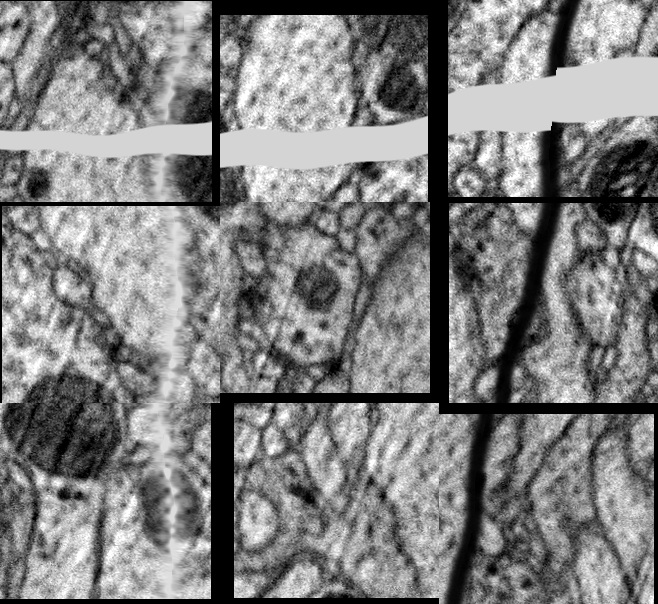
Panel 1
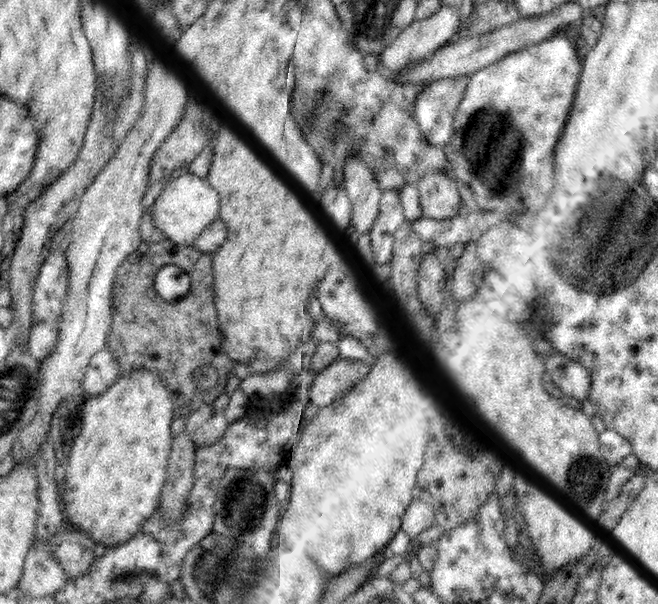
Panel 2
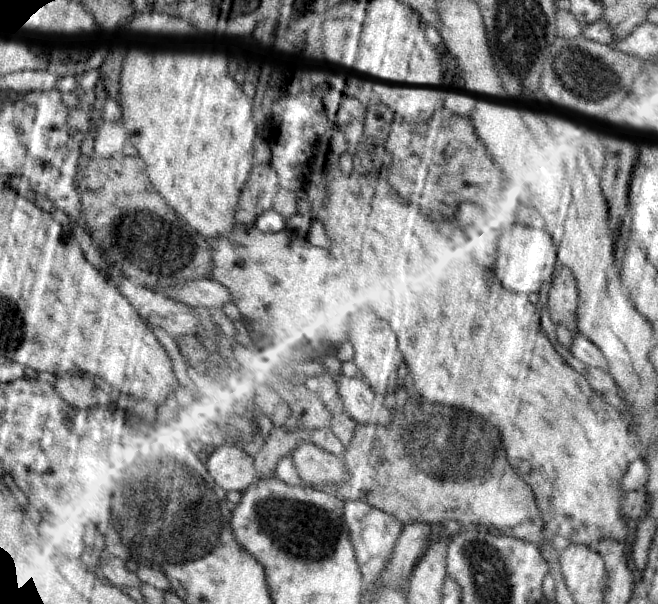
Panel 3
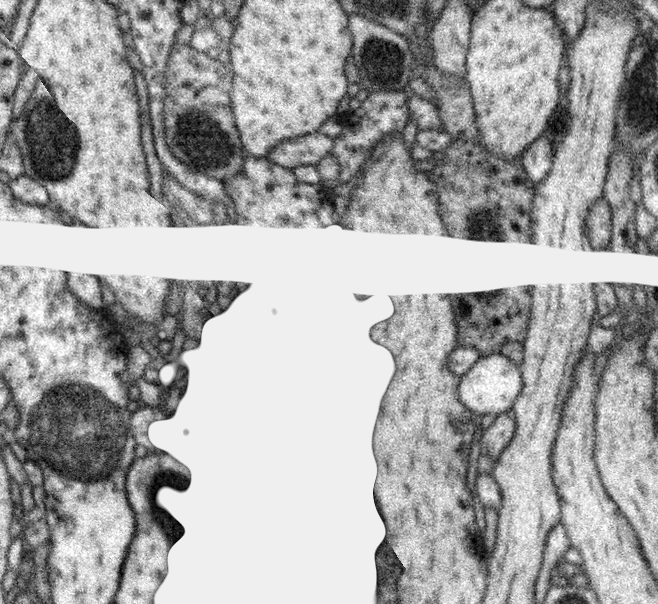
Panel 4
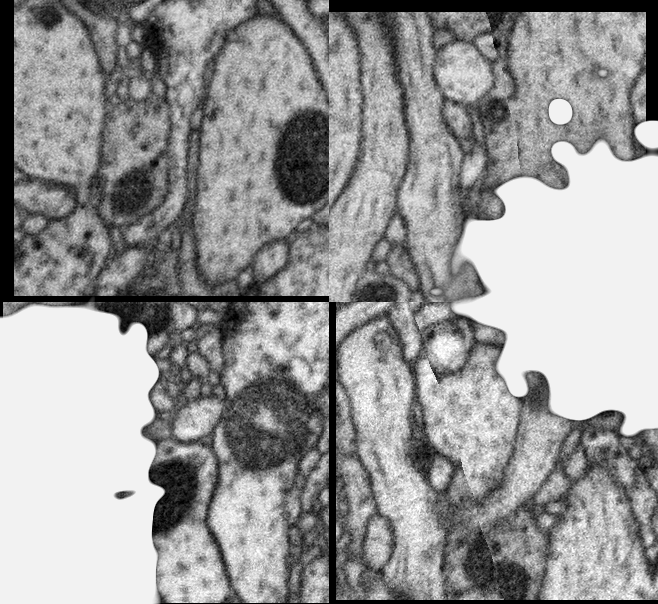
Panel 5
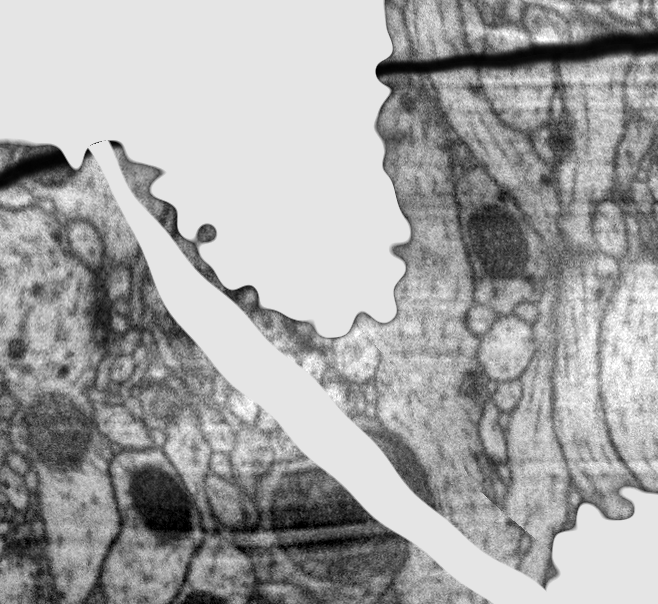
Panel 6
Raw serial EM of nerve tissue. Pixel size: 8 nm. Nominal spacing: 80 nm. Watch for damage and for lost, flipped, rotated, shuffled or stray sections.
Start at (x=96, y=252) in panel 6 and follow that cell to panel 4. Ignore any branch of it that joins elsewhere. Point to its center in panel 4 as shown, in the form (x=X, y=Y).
(x=85, y=285)

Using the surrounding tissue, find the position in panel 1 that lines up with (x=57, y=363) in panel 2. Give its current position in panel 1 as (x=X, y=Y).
(x=575, y=221)

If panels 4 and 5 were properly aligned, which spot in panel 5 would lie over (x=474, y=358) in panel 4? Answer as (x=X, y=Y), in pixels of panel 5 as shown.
(x=482, y=45)

